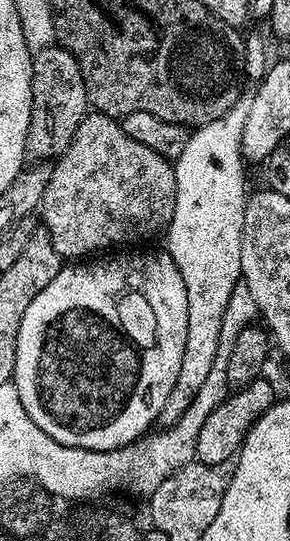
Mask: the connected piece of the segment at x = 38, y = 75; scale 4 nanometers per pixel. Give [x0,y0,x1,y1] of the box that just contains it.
[24,45,89,161]

